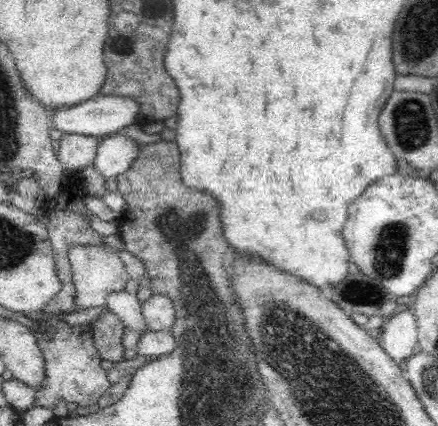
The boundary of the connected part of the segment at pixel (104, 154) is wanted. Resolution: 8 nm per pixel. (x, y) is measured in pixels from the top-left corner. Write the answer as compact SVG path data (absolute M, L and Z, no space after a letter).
M112 134L97 146L92 165L104 180L122 174L138 154L138 144L130 138Z

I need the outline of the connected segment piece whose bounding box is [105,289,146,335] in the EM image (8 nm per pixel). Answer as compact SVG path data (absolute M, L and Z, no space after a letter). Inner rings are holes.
M122 289L111 292L107 296L105 308L116 314L125 326L143 335L146 325L144 325L144 317L142 317L140 306L141 303L136 295Z

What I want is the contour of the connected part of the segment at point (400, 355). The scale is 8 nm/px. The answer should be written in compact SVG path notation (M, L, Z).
M409 309L404 312L396 310L395 314L385 320L379 340L384 353L390 355L396 364L402 364L404 359L414 354L414 347L417 346L414 313Z

